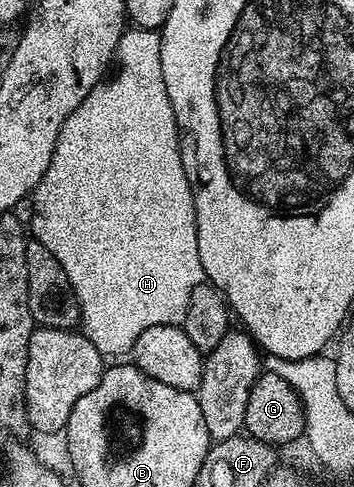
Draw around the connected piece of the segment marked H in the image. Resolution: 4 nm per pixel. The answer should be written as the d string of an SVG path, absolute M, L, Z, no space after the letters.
M130 27L125 30L118 44L116 68L109 79L103 80L89 93L64 119L64 127L60 127L60 135L56 139L56 147L52 151L52 159L48 163L48 171L44 171L42 181L35 187L32 194L34 201L34 218L28 221L32 230L33 240L44 243L52 255L56 255L56 263L64 267L64 275L68 275L68 283L72 283L72 291L78 300L80 314L80 329L87 339L102 353L103 358L118 359L121 353L129 354L134 348L136 339L140 339L143 331L157 325L181 326L184 315L188 311L188 295L192 295L192 287L203 284L204 274L200 263L198 236L196 235L196 211L194 196L188 175L182 162L182 146L178 143L179 128L176 115L172 111L172 103L168 99L168 91L164 87L164 71L160 63L160 47L162 34L156 29L140 29Z

